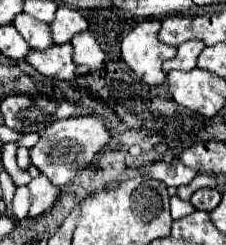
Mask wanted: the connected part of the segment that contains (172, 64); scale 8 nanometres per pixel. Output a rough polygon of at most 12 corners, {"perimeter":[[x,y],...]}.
{"perimeter":[[202,41],[182,43],[174,59],[162,65],[164,73],[172,69],[190,71],[206,45]]}

